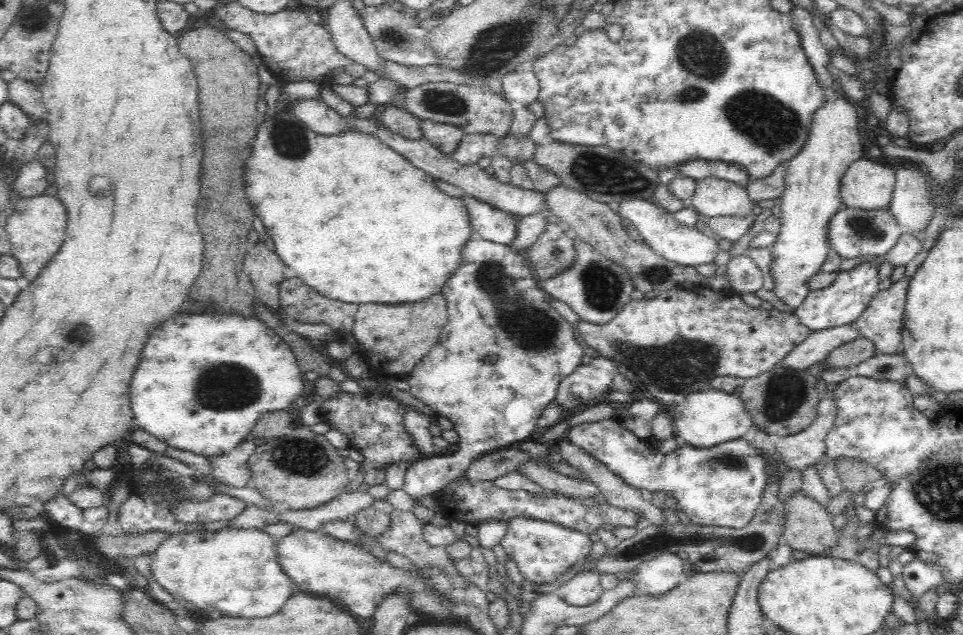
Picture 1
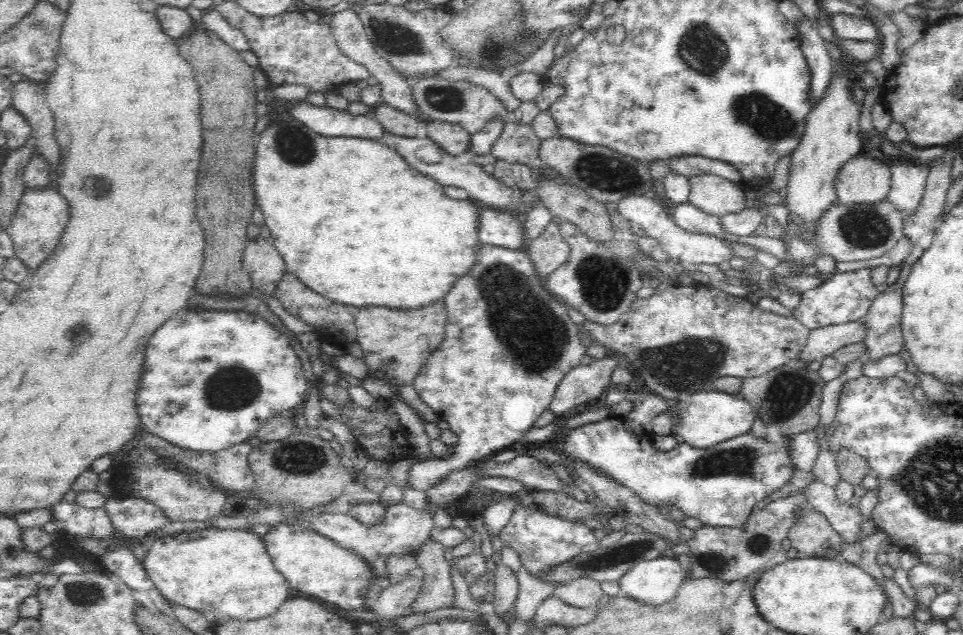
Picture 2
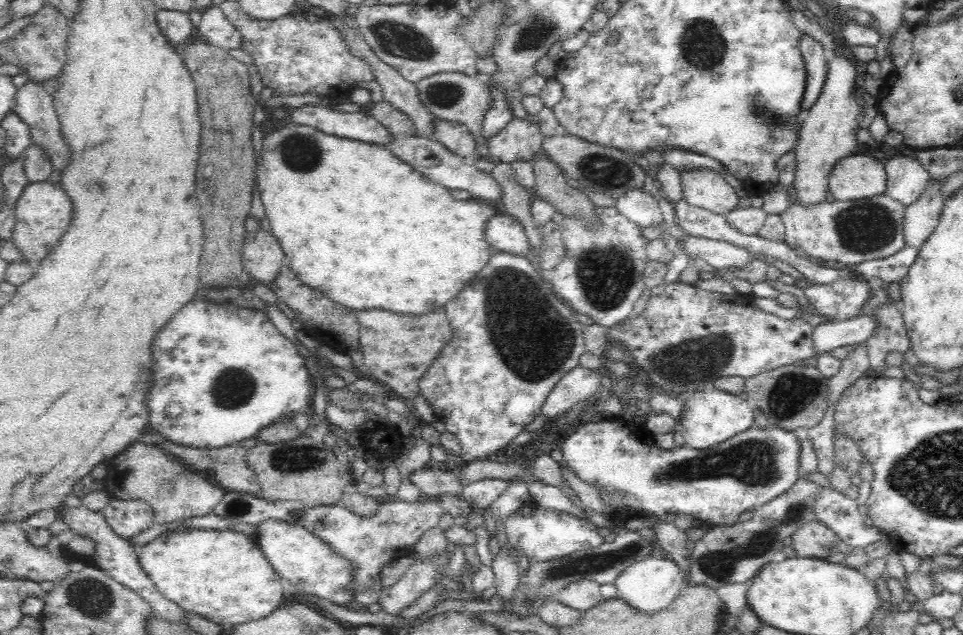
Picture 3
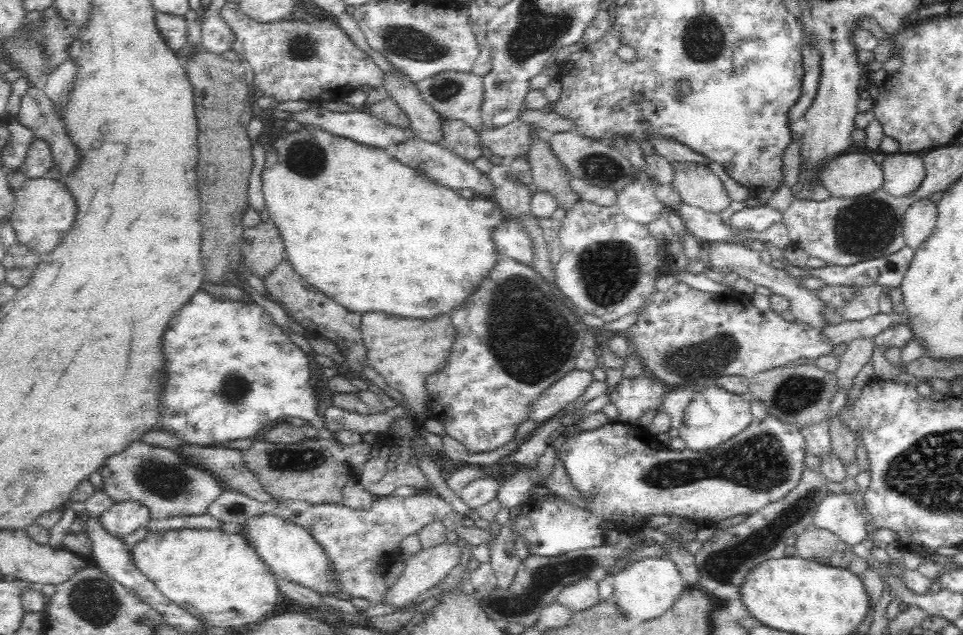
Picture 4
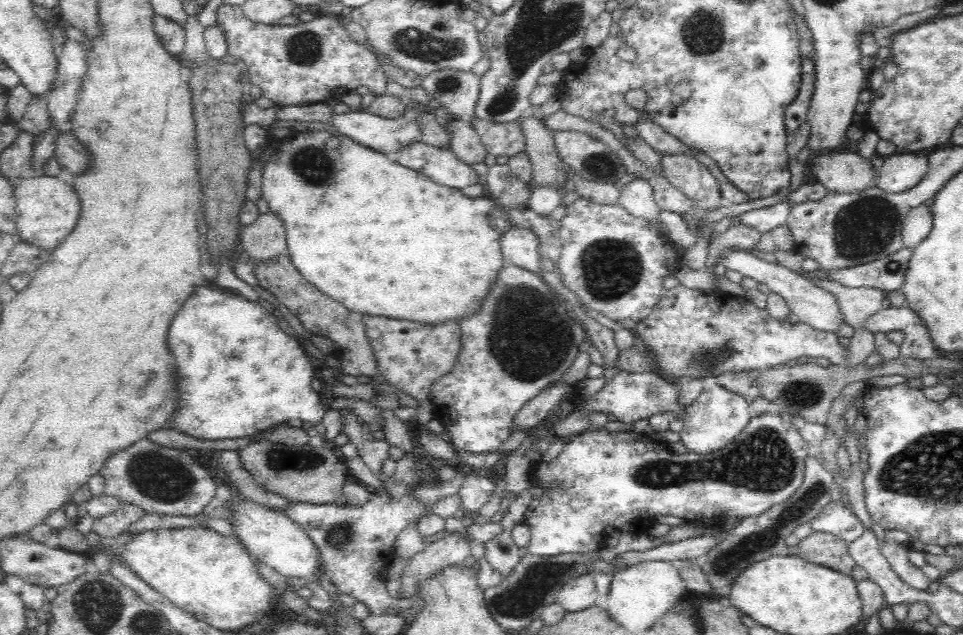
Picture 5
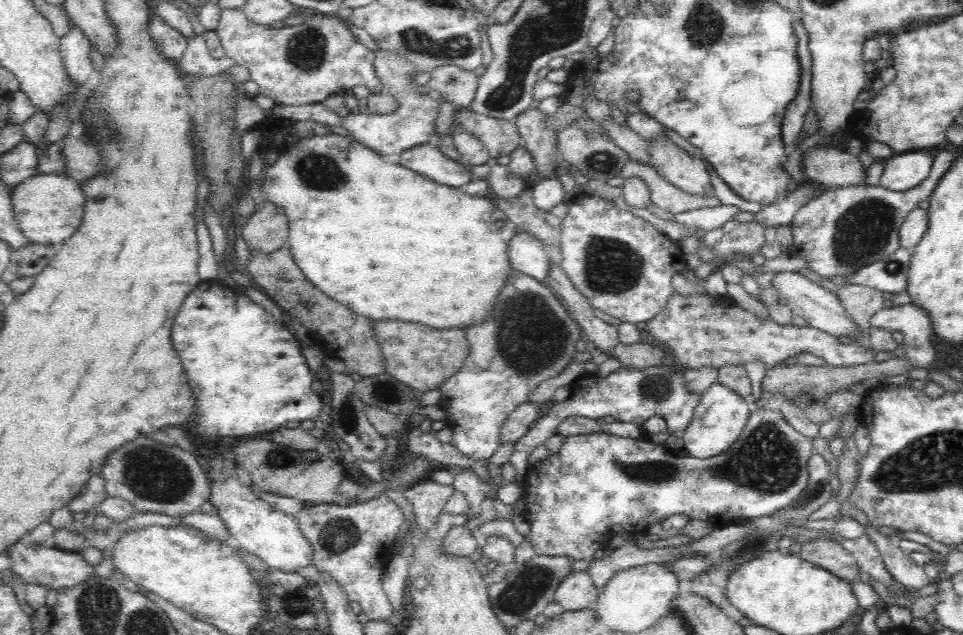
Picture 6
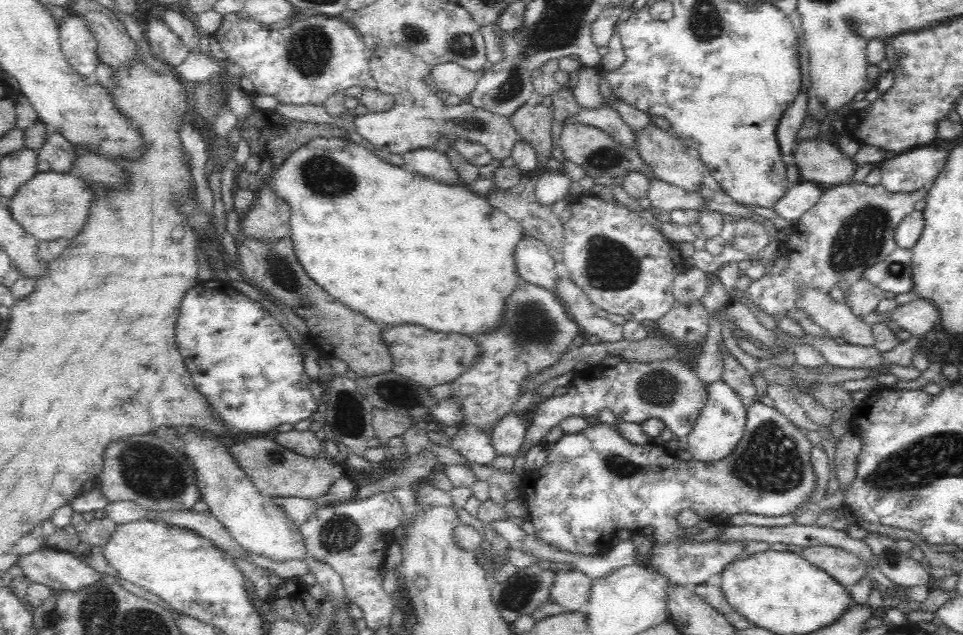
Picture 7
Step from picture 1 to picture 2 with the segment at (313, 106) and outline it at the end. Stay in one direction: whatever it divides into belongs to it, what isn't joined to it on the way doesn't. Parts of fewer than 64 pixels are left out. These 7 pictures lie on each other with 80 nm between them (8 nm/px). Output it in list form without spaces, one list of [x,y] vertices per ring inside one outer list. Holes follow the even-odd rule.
[[[299,101],[291,110],[293,118],[310,130],[326,137],[373,138],[379,140],[385,130],[371,115],[352,115],[331,107],[312,105]]]

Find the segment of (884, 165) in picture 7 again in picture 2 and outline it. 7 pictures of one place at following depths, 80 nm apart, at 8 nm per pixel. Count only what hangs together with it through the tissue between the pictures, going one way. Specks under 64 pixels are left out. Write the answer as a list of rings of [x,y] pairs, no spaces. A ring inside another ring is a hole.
[[[898,162],[890,170],[892,180],[887,200],[898,209],[904,220],[918,210],[925,191],[928,168],[924,165]]]

